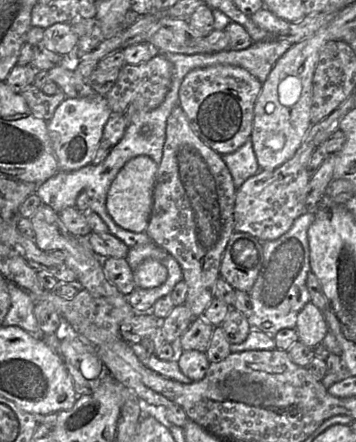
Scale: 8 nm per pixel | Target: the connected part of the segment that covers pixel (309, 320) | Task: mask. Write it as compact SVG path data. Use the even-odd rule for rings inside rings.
M312 301L299 312L296 331L300 342L311 348L319 345L329 331L323 313Z

